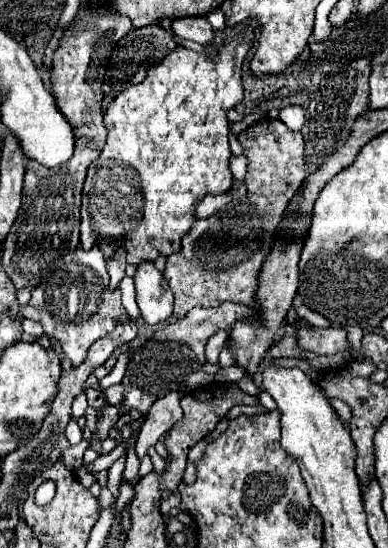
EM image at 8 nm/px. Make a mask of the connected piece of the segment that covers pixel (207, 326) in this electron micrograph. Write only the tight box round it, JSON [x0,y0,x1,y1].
[150,302,254,366]

